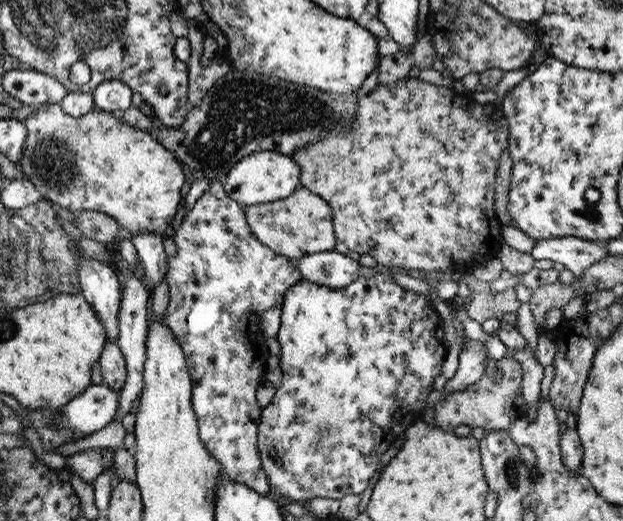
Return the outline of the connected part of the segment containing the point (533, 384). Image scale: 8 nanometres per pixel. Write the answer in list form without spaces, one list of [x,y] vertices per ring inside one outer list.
[[[527,344],[525,348],[517,350],[513,357],[522,367],[522,395],[528,408],[529,421],[535,420],[538,415],[539,393],[541,392],[541,379],[544,367],[531,355],[531,348]]]

